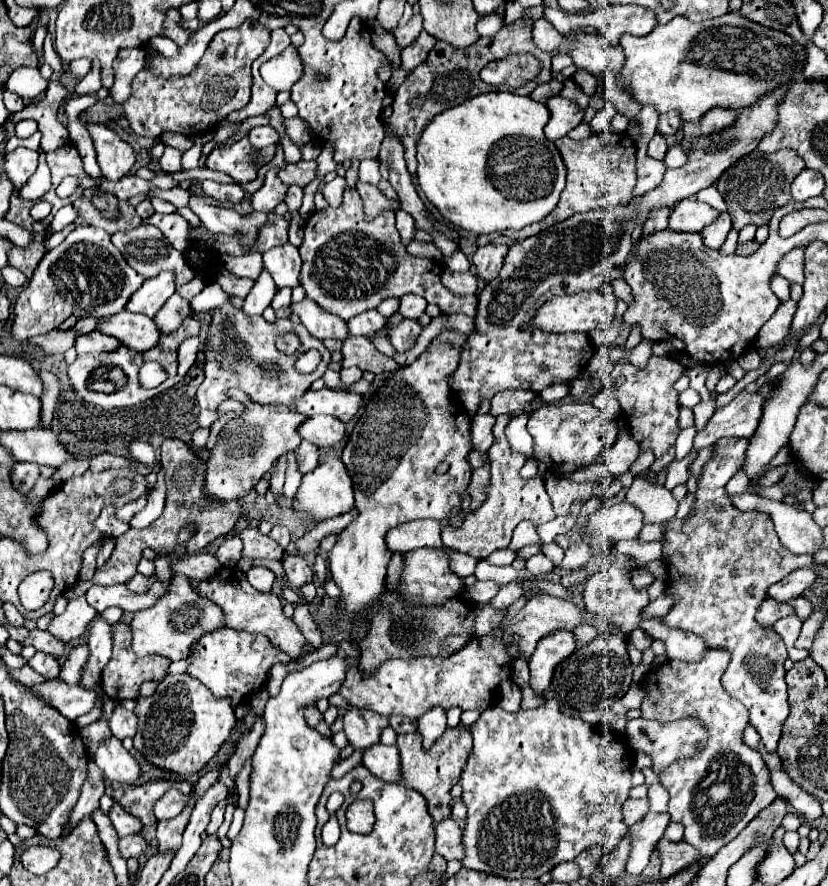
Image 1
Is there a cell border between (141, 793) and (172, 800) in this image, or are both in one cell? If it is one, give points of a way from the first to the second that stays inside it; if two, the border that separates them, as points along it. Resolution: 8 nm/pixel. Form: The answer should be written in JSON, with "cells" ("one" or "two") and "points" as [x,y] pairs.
{"cells":"two","points":[[157,821],[153,811],[154,806],[168,790],[175,788],[178,792],[185,795],[192,793]]}

